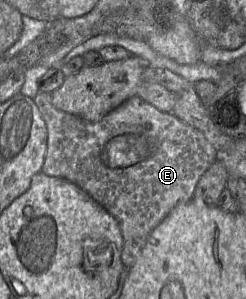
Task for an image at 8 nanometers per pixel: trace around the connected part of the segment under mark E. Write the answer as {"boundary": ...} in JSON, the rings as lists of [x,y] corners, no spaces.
{"boundary":[[[39,91],[33,100],[47,127],[47,151],[42,171],[48,176],[60,177],[77,185],[89,194],[97,203],[103,206],[117,220],[123,235],[122,262],[124,268],[130,269],[140,256],[152,231],[176,206],[193,199],[199,179],[217,160],[216,148],[205,138],[201,131],[186,124],[173,113],[159,110],[137,95],[130,97],[121,105],[105,114],[98,121],[87,121],[79,116],[57,109],[52,104],[51,93],[49,92]]]}

